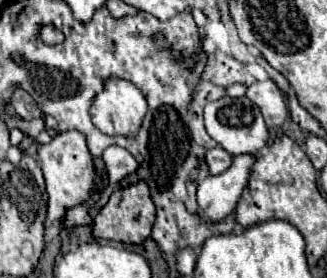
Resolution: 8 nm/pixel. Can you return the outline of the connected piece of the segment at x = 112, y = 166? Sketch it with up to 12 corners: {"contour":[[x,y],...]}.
{"contour":[[121,146],[103,152],[108,186],[92,209],[98,212],[119,182],[137,170],[137,160]]}

